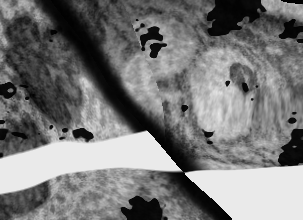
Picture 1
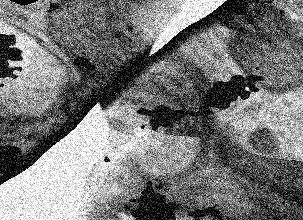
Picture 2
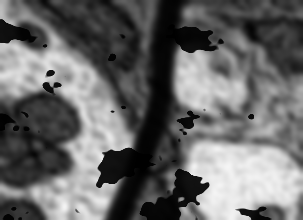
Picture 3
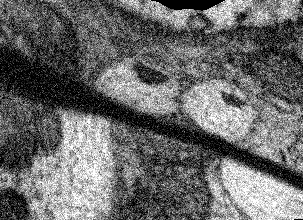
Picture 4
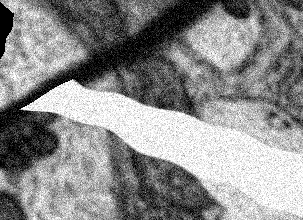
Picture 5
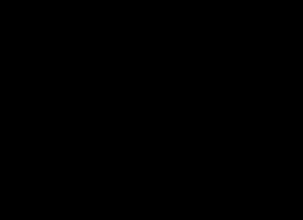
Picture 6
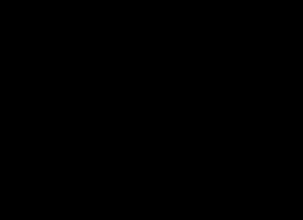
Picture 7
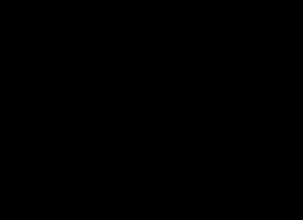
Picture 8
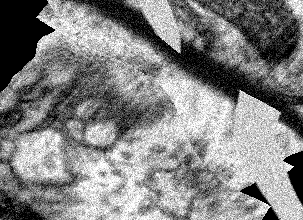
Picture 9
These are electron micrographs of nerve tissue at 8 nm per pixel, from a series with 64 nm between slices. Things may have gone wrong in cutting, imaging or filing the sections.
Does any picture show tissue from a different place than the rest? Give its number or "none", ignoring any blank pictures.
9

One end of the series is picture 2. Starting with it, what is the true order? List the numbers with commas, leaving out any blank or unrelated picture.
2, 3, 4, 5, 1

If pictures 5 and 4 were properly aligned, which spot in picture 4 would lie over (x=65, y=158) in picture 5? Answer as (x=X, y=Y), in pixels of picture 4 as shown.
(x=68, y=156)

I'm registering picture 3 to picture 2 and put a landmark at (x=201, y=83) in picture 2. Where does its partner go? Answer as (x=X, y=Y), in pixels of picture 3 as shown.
(x=129, y=115)

